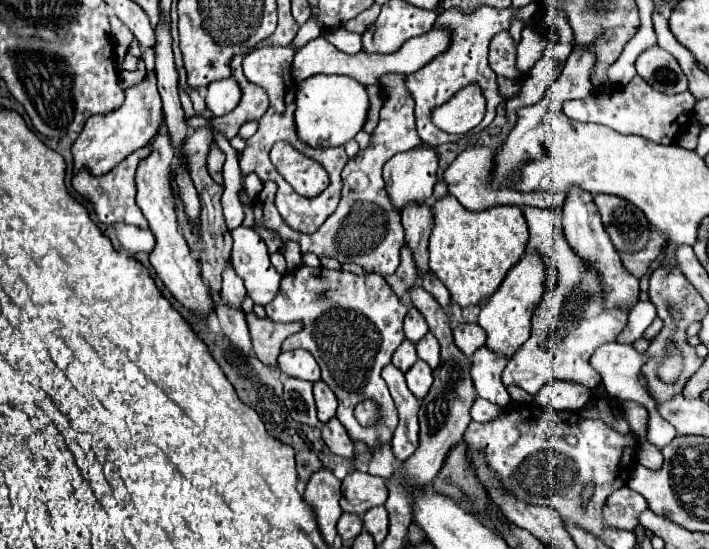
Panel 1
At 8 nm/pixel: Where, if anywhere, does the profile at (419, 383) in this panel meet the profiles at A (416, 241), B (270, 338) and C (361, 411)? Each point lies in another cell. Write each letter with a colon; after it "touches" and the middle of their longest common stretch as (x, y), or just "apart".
A: apart
B: apart
C: apart

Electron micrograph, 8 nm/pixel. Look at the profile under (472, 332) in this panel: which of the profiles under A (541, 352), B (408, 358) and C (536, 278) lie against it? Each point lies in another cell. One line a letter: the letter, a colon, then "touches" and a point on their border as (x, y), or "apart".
A: apart
B: apart
C: touches (484, 331)

